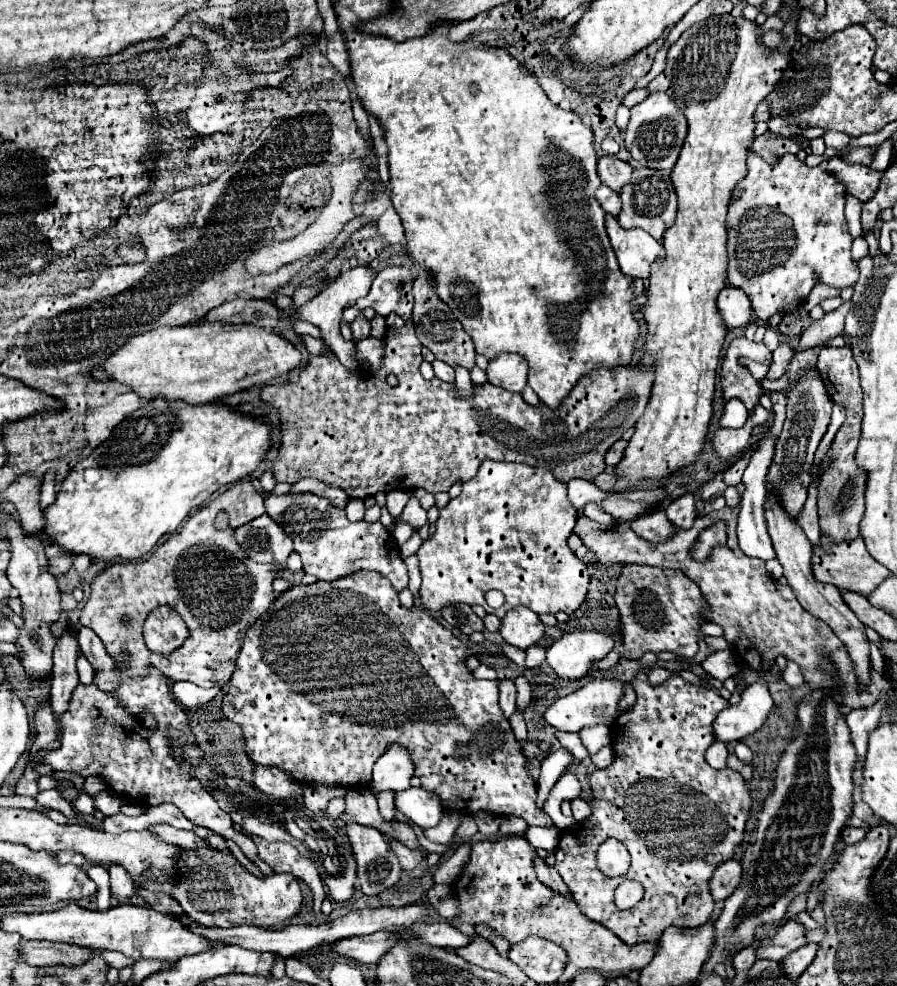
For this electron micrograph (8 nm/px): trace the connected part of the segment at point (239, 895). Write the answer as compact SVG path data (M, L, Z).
M209 845L181 851L181 869L171 889L171 897L179 901L185 915L205 927L239 927L259 925L273 927L295 917L301 909L303 895L293 875L263 875L257 877L231 855L221 853Z

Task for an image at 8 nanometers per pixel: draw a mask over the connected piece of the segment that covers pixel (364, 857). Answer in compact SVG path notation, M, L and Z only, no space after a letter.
M347 823L347 835L357 861L357 877L365 895L379 895L401 881L403 869L389 843L373 827Z

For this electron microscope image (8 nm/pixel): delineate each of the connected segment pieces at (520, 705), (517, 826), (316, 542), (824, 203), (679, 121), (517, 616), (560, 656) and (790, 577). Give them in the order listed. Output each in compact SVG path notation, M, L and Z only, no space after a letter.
M519 675L515 679L515 686L517 689L517 701L516 706L521 713L525 711L526 707L530 703L532 689L528 683L528 680L525 675Z
M503 817L499 833L497 833L497 839L509 837L509 835L525 835L527 827L529 825L523 819L519 819L519 817Z
M289 493L289 495L265 495L267 515L281 525L295 543L295 551L303 559L303 569L323 581L347 577L359 569L377 571L387 577L397 591L409 583L407 567L399 555L399 547L393 535L381 523L351 523L343 509L331 505L329 499L315 493Z
M749 151L747 167L749 173L735 189L727 213L729 283L731 287L743 289L747 293L759 319L767 321L773 313L797 309L805 303L817 281L837 289L853 287L859 281L859 269L851 255L853 237L843 213L845 185L818 166L807 167L795 155L785 155L779 159L777 165L769 165L759 155Z
M663 91L651 93L643 103L631 109L631 121L625 131L625 145L633 159L643 167L671 171L679 159L683 141L687 137L687 119L681 107Z
M519 605L507 611L507 615L501 621L499 633L503 635L505 643L525 651L527 647L539 643L545 637L545 625L541 623L537 613Z
M565 633L547 649L547 663L561 679L581 679L591 671L593 663L605 659L607 653L611 653L619 643L623 643L621 633Z
M767 491L767 501L765 501L765 517L767 517L767 529L777 553L777 561L783 565L785 569L785 579L789 583L789 587L793 589L795 597L799 599L799 603L803 605L805 611L809 611L811 615L815 615L817 619L825 621L833 633L845 643L853 663L855 663L855 671L859 673L859 683L867 685L869 683L869 643L865 637L865 625L855 617L855 613L845 605L841 591L833 585L823 585L813 577L811 571L811 557L813 557L813 545L809 543L807 535L803 533L803 529L799 527L799 523L787 515L787 511L783 511L781 499L775 491Z

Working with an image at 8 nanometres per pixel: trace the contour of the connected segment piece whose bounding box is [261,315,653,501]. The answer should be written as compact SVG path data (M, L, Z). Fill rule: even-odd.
M391 315L387 317L387 333L385 333L385 351L383 351L383 361L379 365L379 369L375 373L367 373L367 369L359 367L359 371L349 371L347 367L341 365L341 361L337 359L337 355L329 353L329 355L311 355L309 361L307 361L307 367L299 373L299 381L287 381L287 383L273 383L273 385L267 385L261 389L261 399L265 403L271 403L279 417L281 417L281 447L279 447L279 455L277 459L273 461L273 467L271 467L271 473L273 477L277 479L277 483L281 481L287 481L287 483L297 483L299 479L305 479L305 477L313 477L313 479L319 479L319 481L325 481L329 485L335 485L335 487L341 487L349 499L365 499L365 497L371 497L371 495L377 495L379 491L381 493L389 493L389 491L395 491L395 489L403 489L403 491L409 491L409 489L425 489L429 493L441 493L441 491L449 491L451 485L455 481L469 481L473 479L473 475L477 475L477 469L481 465L483 459L501 459L501 461L517 461L517 463L527 463L527 465L539 465L539 467L551 467L551 471L555 473L555 477L559 481L571 481L571 479L593 479L595 475L603 473L605 469L605 453L607 449L621 439L623 431L633 427L637 423L637 419L643 415L647 403L649 403L649 393L651 393L651 385L653 385L653 371L651 369L641 369L641 367L617 367L617 369L609 369L609 367L601 367L593 373L589 373L585 377L585 381L581 381L573 393L561 403L561 407L557 409L549 409L545 403L539 403L537 407L531 407L529 403L525 403L525 399L519 395L519 393L511 393L511 391L505 391L501 387L493 387L491 383L483 383L483 385L473 385L475 389L475 397L471 401L459 401L457 393L453 391L453 385L451 383L445 383L445 381L439 381L439 379L423 379L421 373L419 373L419 365L423 363L423 357L421 357L421 343L415 335L415 327L413 327L413 321L411 319L401 319L399 315ZM389 373L395 373L399 375L399 385L397 387L389 387L387 385L387 375Z

